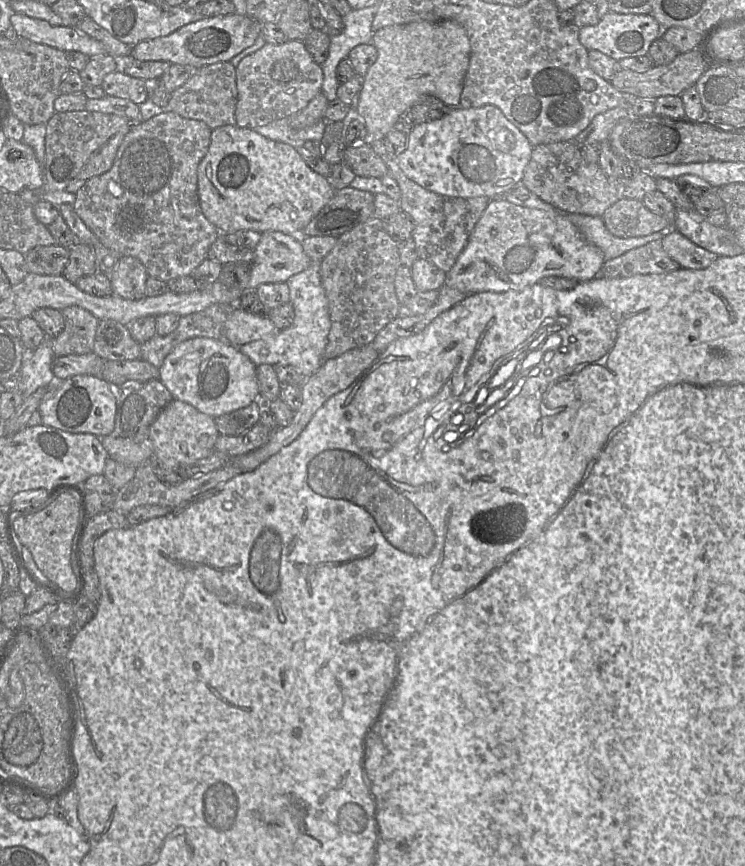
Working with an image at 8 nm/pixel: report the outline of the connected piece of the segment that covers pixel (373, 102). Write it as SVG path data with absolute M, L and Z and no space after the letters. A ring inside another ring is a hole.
M442 20L386 26L373 33L371 44L377 50L377 59L363 76L355 107L366 127L365 143L384 139L399 118L424 95L432 95L450 108L459 105L471 53L468 35L460 24L453 20Z

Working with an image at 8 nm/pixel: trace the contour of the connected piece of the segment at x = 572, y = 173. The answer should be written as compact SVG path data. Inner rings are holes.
M574 142L533 147L520 184L561 213L601 217L610 205L620 199L617 182L607 178L597 164L586 163L577 157Z

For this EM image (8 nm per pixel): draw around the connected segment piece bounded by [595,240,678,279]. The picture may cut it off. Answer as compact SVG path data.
M657 240L605 261L595 278L628 278L635 275L665 274L675 270L678 270L677 263L663 250L661 240Z

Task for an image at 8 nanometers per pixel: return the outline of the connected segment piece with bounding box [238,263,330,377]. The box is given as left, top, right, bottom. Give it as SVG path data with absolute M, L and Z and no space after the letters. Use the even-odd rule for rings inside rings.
M312 263L306 270L290 277L286 284L294 309L292 324L283 330L240 346L239 351L256 366L261 364L283 365L294 368L309 377L323 364L327 336L330 330L328 300L321 283L320 265Z

